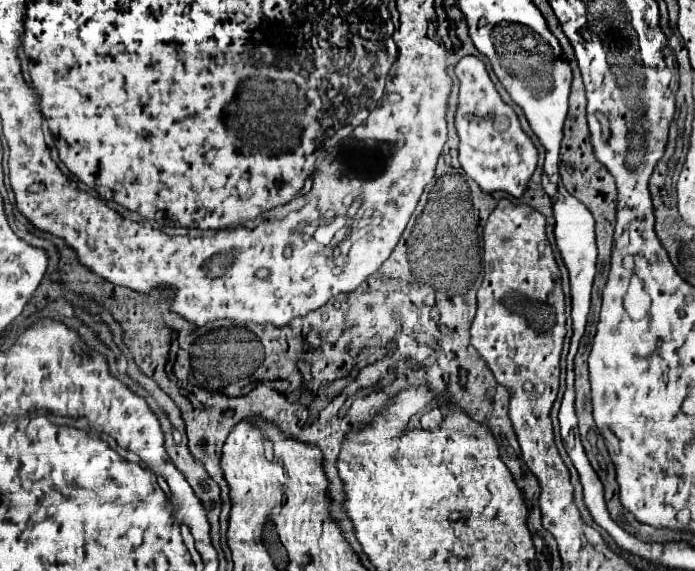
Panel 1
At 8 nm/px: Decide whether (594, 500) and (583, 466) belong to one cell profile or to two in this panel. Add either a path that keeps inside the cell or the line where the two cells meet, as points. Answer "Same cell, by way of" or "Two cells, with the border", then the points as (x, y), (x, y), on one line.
Same cell, by way of (589, 483)

